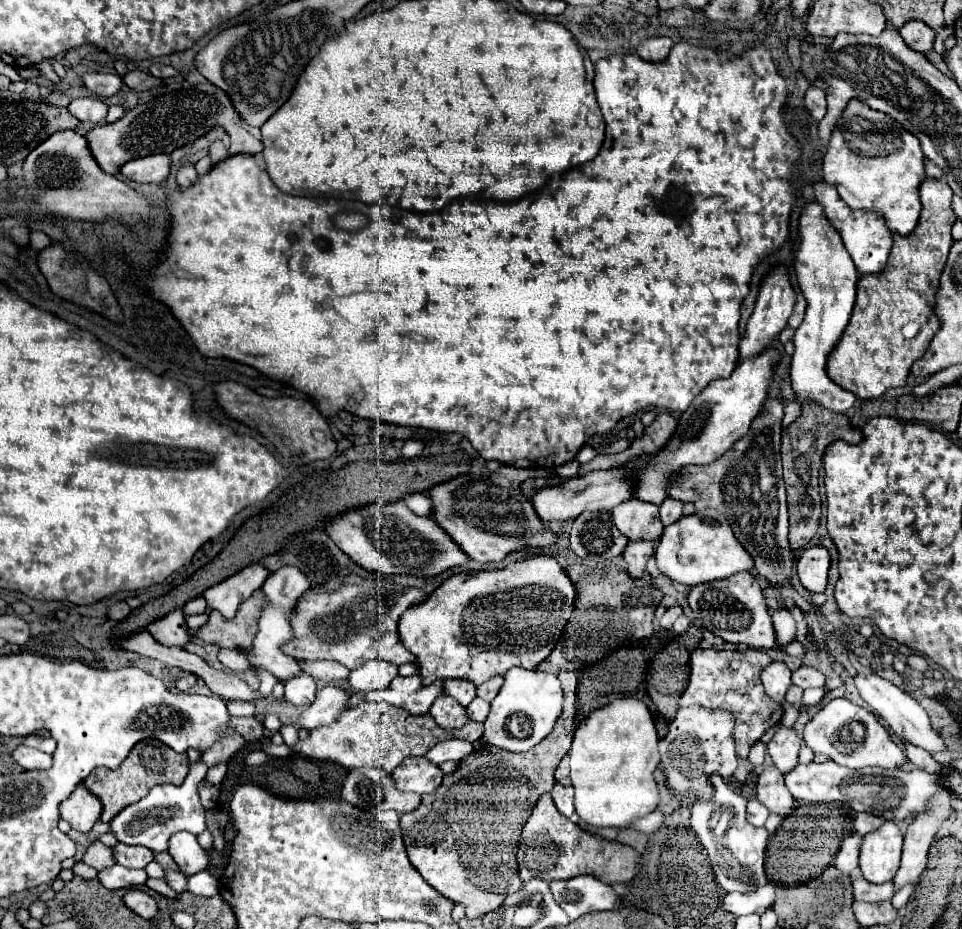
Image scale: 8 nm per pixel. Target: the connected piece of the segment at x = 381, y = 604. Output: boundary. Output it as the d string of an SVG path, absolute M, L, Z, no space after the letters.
M376 575L374 579L364 579L360 585L340 585L334 591L308 589L290 611L292 639L282 645L288 657L298 661L338 661L348 669L356 669L372 659L394 661L402 665L414 661L398 635L398 621L402 613L424 601L428 595L420 587L396 585L388 575Z

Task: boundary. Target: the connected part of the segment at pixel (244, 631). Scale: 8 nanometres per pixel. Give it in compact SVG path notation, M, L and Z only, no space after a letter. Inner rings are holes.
M258 589L252 597L240 603L240 609L234 619L224 619L218 611L210 611L208 623L196 631L188 629L188 633L192 637L198 637L206 643L214 643L218 647L248 651L258 633L258 619L264 605L266 605L266 597Z

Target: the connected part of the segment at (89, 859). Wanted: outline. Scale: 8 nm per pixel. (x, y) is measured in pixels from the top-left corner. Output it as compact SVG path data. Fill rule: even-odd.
M94 841L94 843L86 849L86 853L84 853L84 857L82 857L82 863L90 865L90 867L94 867L94 869L98 869L98 871L102 871L102 869L106 869L106 867L112 867L112 865L114 865L112 849L106 847L106 845L102 845L100 841Z

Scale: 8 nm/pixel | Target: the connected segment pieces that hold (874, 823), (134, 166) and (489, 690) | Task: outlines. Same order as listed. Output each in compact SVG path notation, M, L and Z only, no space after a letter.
M856 813L854 829L856 829L860 835L866 835L866 833L878 829L882 823L884 823L884 817L876 817L876 815L872 815L872 813Z
M158 153L132 159L120 167L120 173L136 183L164 183L170 173L170 155Z
M496 675L496 677L490 677L488 681L484 681L480 687L478 687L478 697L482 697L484 701L492 701L496 695L498 695L498 691L500 691L500 687L502 687L502 683L504 683L504 677L502 675Z

